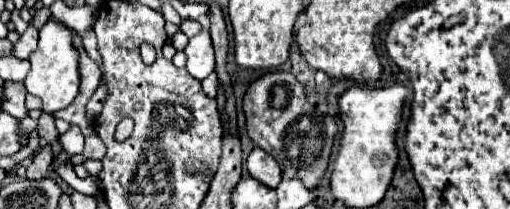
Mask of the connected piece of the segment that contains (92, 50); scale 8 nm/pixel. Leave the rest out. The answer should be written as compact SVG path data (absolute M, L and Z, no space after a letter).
M87 31L87 33L85 33L83 45L85 45L87 55L101 67L101 65L103 65L103 59L101 59L101 53L99 53L99 49L97 49L97 39L95 39L95 33L93 33L93 31Z

